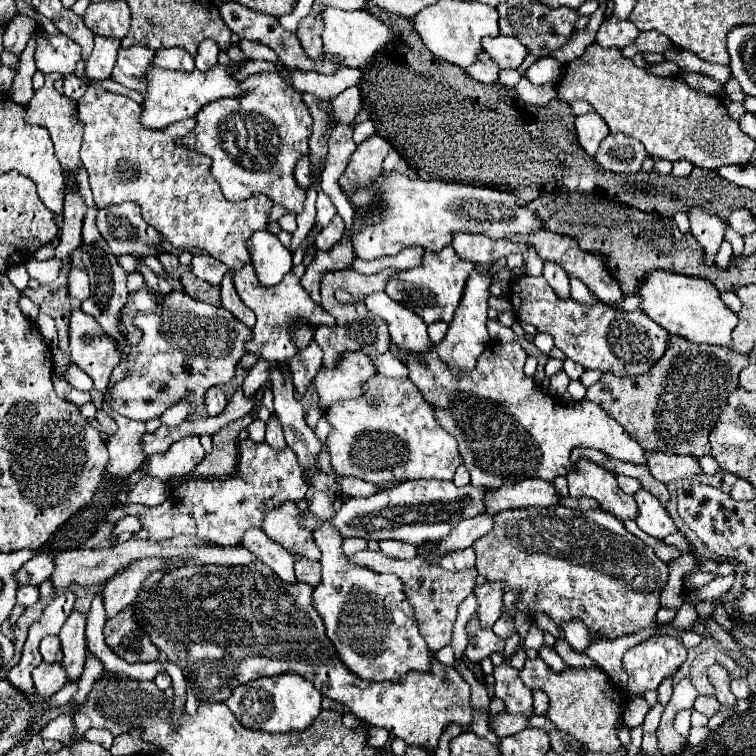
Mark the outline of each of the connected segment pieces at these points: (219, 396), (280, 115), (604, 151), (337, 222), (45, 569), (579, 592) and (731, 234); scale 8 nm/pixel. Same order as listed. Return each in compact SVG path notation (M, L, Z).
M209 388L207 390L207 404L203 404L203 408L205 408L205 412L209 414L209 416L217 416L217 414L221 414L223 412L223 408L225 408L225 404L227 404L227 398L225 398L225 394L221 392L221 388Z
M253 74L241 86L247 90L245 96L219 98L207 104L195 116L195 142L191 136L181 142L213 160L211 174L227 200L237 202L265 194L273 204L299 214L305 202L305 188L295 180L295 164L309 154L313 116L301 94L285 84L279 74Z
M609 134L597 154L593 156L605 170L611 172L639 172L641 164L645 160L647 152L643 148L643 144L631 136L625 134Z
M337 214L337 216L331 220L331 224L315 238L317 248L319 248L319 250L329 250L335 242L341 240L343 230L345 230L345 222L343 222L343 218Z
M39 554L35 558L31 558L27 564L21 566L19 572L15 572L15 580L17 584L35 584L39 586L41 582L45 582L53 572L53 556L49 554Z
M555 506L543 512L541 508L499 512L495 514L495 528L483 540L475 542L475 554L481 576L489 582L503 580L507 590L523 592L523 602L519 602L521 610L547 612L557 624L579 618L609 640L655 624L655 612L661 608L659 594L667 584L667 566L657 558L653 548L627 532L621 520L607 516L603 510L579 512L577 508Z
M727 226L724 239L726 239L731 244L734 256L738 256L742 253L744 248L744 239L740 234L737 234L730 226Z

